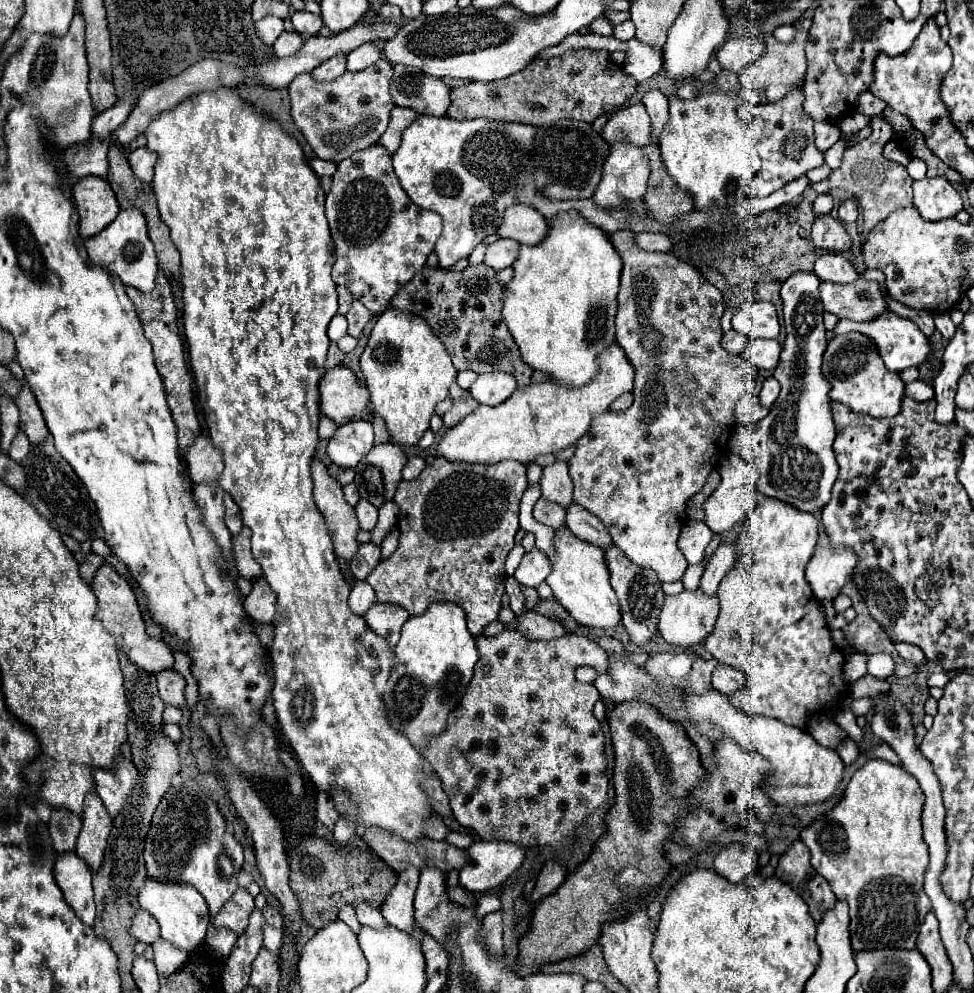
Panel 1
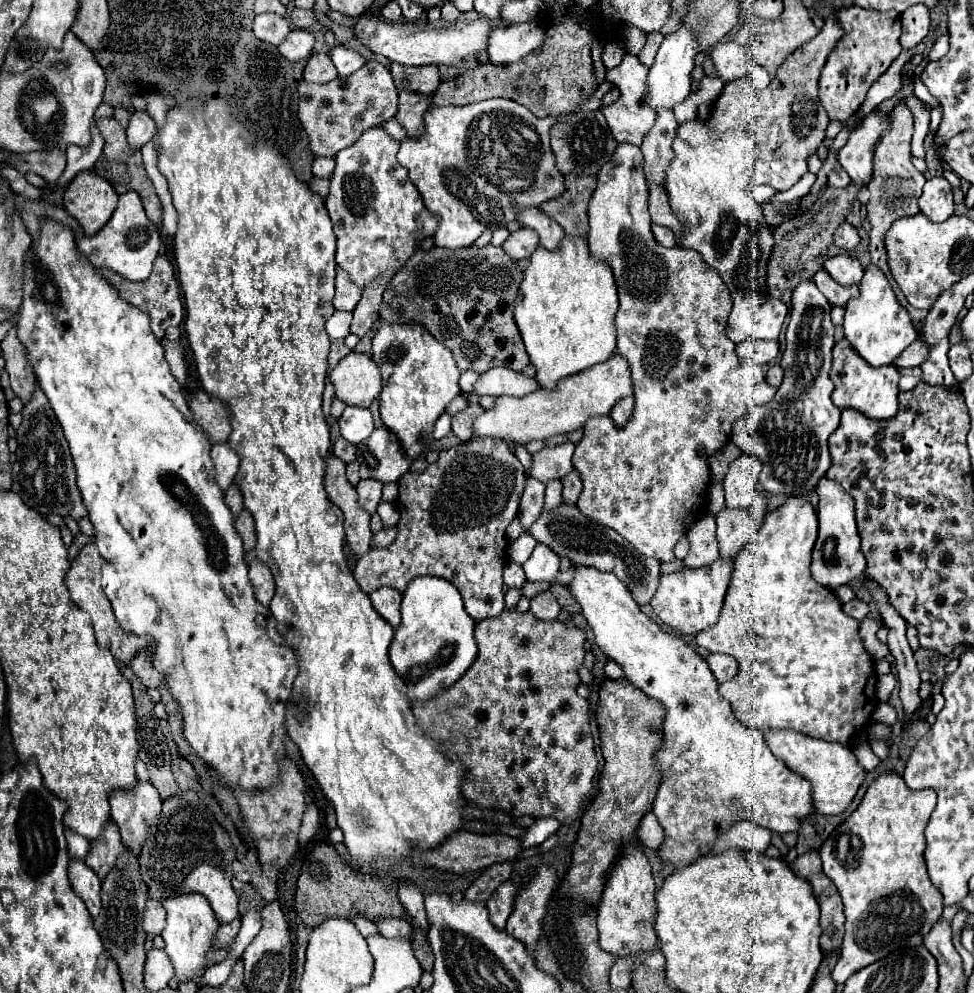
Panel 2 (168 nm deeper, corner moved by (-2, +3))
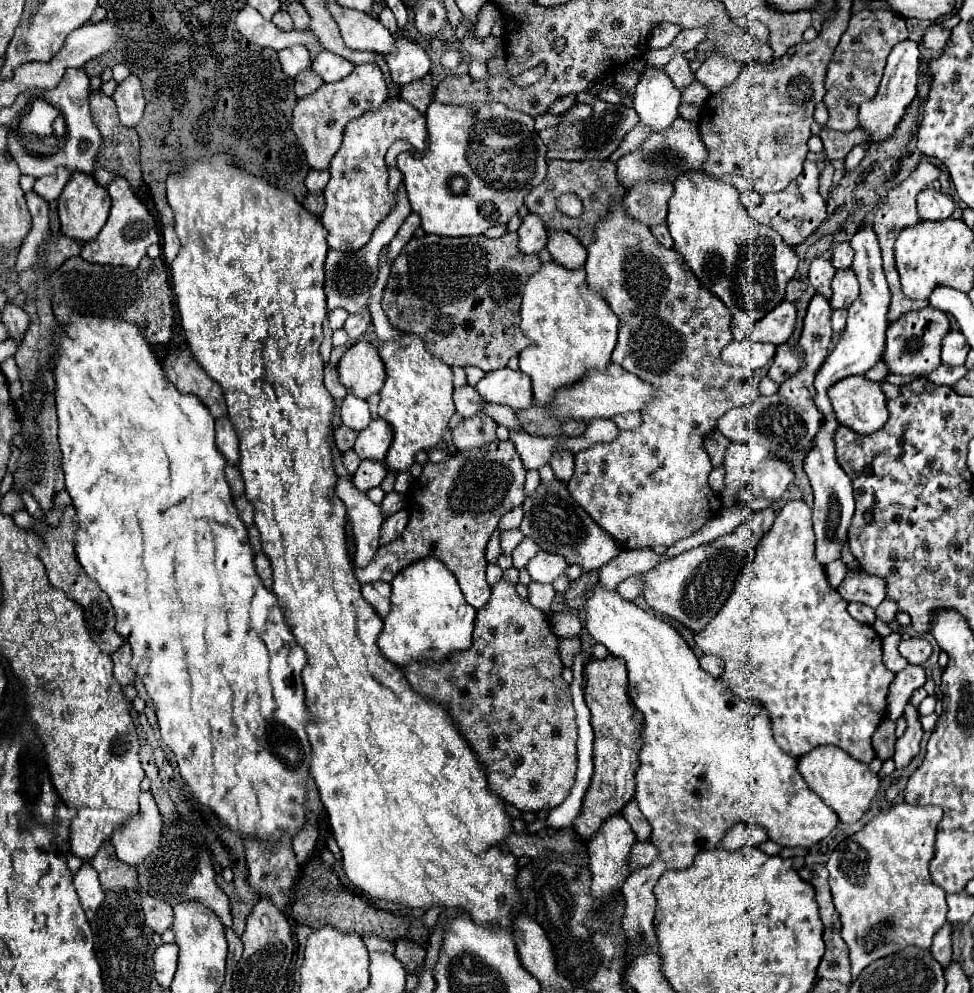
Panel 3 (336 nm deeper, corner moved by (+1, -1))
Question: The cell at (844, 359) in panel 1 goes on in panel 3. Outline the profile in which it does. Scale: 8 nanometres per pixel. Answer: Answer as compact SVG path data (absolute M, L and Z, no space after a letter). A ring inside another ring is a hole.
M853 375L853 377L841 379L839 383L831 385L829 387L829 399L831 399L831 405L835 409L837 421L843 427L849 427L859 435L871 435L871 433L879 431L887 423L887 417L889 417L887 399L885 399L885 395L881 391L881 383L869 381L863 375Z

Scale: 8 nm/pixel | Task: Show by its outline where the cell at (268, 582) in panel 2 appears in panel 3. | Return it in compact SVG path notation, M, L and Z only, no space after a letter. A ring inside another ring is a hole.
M261 551L261 553L257 553L257 557L255 557L255 569L257 569L259 577L263 579L263 585L265 585L267 589L271 589L271 583L273 583L271 563L269 563L269 559L267 559L267 555L265 555L263 551Z

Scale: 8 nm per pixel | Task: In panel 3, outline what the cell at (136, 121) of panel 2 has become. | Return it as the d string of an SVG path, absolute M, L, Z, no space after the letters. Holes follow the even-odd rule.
M129 75L125 81L121 81L113 93L113 99L117 103L117 111L119 111L119 119L123 125L133 127L139 123L141 115L143 115L143 107L145 107L145 99L143 99L143 89L141 89L141 81L137 75Z

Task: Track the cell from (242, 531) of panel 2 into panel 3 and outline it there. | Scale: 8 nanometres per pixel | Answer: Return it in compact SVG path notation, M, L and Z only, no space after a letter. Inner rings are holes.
M245 495L237 497L237 499L235 499L235 505L237 505L237 509L239 509L239 517L243 519L243 523L245 523L247 527L251 527L251 525L253 525L253 505L247 501Z

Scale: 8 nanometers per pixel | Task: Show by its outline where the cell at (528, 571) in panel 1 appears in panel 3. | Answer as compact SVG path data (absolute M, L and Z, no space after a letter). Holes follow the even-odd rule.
M539 551L535 555L535 559L531 559L531 563L527 563L527 571L531 575L533 581L539 583L553 583L559 575L563 575L567 571L567 561L561 555L555 553L545 553Z

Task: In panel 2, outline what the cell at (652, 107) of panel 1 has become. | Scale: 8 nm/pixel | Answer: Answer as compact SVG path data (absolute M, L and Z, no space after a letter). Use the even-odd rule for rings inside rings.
M660 109L656 115L654 127L644 137L644 143L640 145L644 153L644 173L648 183L664 185L666 167L672 161L672 141L676 137L676 117L672 109Z

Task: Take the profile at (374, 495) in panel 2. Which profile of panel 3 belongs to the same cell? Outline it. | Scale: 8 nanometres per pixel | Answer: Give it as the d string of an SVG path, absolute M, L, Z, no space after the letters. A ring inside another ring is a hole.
M363 459L359 469L353 475L353 485L359 491L369 491L373 487L379 487L381 481L385 479L385 475L387 475L387 469L385 469L385 465L381 461L377 461L377 459Z

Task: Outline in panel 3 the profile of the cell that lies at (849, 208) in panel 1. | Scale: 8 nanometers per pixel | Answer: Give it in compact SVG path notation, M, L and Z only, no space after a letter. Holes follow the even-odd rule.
M909 39L895 45L889 59L887 59L887 67L885 67L883 81L879 85L879 93L875 95L873 101L863 103L863 107L859 109L861 127L871 133L873 143L887 139L895 131L895 125L901 121L907 105L915 99L917 79L919 79L917 71L919 71L919 45L915 41L909 41Z

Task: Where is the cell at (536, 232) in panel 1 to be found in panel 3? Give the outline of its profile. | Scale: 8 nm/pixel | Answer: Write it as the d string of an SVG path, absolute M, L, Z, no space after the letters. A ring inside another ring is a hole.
M549 231L547 249L555 263L567 267L567 269L579 269L585 265L585 247L571 235L561 231Z

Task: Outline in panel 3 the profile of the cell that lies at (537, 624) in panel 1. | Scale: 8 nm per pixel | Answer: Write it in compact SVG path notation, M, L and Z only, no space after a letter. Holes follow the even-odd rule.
M529 583L529 601L537 607L543 609L545 613L549 611L549 605L555 597L555 589L551 585L543 585L543 583Z

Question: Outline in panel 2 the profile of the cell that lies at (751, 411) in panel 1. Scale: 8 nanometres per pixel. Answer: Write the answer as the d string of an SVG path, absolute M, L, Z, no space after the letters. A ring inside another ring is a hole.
M760 383L756 389L754 389L754 405L766 405L772 397L774 397L774 393L776 393L776 389L774 387L770 387L770 385L766 385L766 383Z

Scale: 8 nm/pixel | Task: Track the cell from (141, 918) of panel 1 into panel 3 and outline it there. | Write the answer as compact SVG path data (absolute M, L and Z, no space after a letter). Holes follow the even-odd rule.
M147 893L141 895L141 907L145 913L145 923L155 931L155 933L163 933L165 929L169 929L173 925L173 907L165 901L159 901Z

